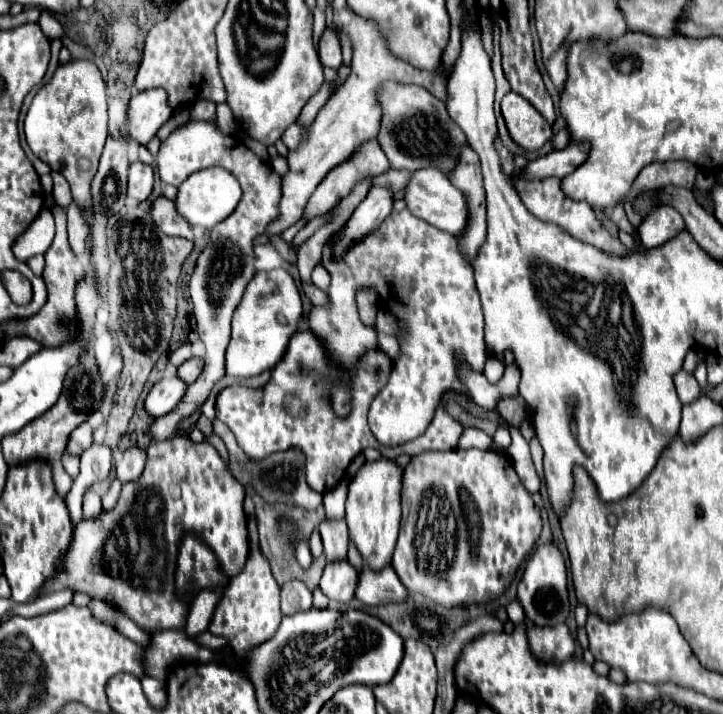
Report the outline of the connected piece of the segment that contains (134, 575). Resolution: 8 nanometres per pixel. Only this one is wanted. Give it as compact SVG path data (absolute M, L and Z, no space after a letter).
M189 436L151 442L147 448L147 464L141 478L123 484L119 504L111 512L103 512L99 520L81 520L75 526L75 540L63 558L65 570L55 576L55 580L47 580L45 592L71 588L73 592L85 592L91 598L105 598L119 606L135 624L151 634L171 628L185 628L187 608L175 600L175 556L179 536L183 536L185 530L199 534L203 542L209 544L209 548L217 554L225 574L239 574L249 556L243 498L245 490L229 474L225 460L219 458L217 450L211 444L195 444L189 440Z

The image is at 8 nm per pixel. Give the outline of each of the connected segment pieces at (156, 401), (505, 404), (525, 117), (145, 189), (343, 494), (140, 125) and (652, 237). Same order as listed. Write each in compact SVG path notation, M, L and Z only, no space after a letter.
M177 376L157 382L145 400L147 412L155 418L169 414L179 404L179 400L185 396L185 390L187 390L187 382L183 382Z
M521 396L501 400L499 406L497 406L497 412L501 414L501 418L503 418L507 424L511 424L511 426L515 426L515 428L519 428L519 424L521 424L521 422L525 420L525 416L527 416L527 408L525 408Z
M505 94L501 100L501 112L507 130L515 144L525 150L539 150L547 140L551 140L551 124L519 94Z
M133 162L129 168L129 180L127 180L127 194L135 198L137 202L145 202L151 196L153 188L153 176L155 170L143 162Z
M341 482L333 490L325 492L323 506L325 506L327 518L343 518L345 516L345 500L347 500L347 482Z
M151 88L135 94L127 108L127 136L145 146L157 130L171 118L167 108L167 94L163 88Z
M673 208L649 212L639 226L639 236L645 248L663 246L665 242L673 240L679 232L683 232L683 218L677 216Z

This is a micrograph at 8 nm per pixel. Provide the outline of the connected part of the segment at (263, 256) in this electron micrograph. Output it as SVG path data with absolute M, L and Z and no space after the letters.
M254 242L254 254L256 271L288 266L288 263L281 260L280 257L278 258L270 242L267 242L267 244L257 244L257 246L255 246Z

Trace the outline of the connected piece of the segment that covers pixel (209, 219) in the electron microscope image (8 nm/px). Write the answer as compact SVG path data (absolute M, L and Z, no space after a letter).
M205 168L203 172L191 174L179 186L177 208L179 208L179 214L185 216L191 226L213 228L215 224L223 222L227 216L233 214L239 200L241 200L241 186L231 172L227 172L223 168Z

